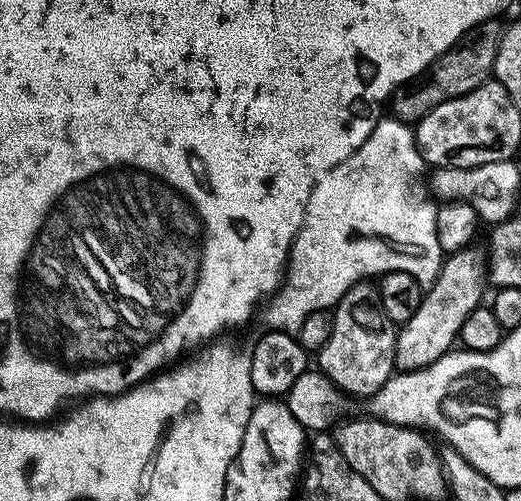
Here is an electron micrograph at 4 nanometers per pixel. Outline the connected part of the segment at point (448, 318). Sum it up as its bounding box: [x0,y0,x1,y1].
[394,248,484,371]

